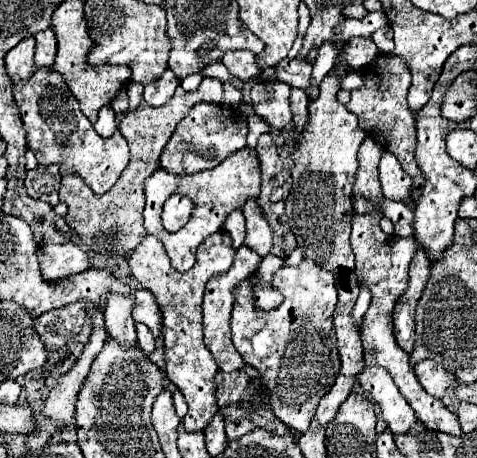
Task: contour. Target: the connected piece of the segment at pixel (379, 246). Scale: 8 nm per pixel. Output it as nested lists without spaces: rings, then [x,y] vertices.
[[[374,210],[368,214],[354,214],[352,216],[352,250],[356,254],[356,276],[362,286],[366,286],[372,292],[372,302],[370,308],[362,320],[360,334],[362,334],[362,346],[364,346],[364,364],[366,368],[370,366],[382,366],[398,386],[400,394],[408,400],[412,410],[416,412],[418,420],[438,432],[446,432],[452,436],[460,436],[460,424],[456,414],[452,414],[442,400],[426,394],[426,390],[418,384],[418,378],[414,376],[414,370],[408,364],[408,354],[398,348],[394,332],[392,332],[392,312],[408,286],[408,266],[412,262],[412,256],[416,252],[416,242],[412,238],[398,238],[398,236],[388,236],[380,228],[380,220],[384,218],[382,212]]]

